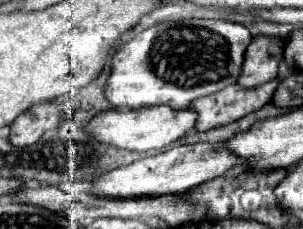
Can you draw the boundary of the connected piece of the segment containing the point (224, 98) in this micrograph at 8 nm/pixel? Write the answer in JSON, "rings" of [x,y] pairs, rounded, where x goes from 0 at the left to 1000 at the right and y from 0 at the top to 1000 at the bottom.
{"rings":[[[898,345],[891,362],[838,389],[799,389],[779,362],[713,397],[700,415],[680,415],[667,432],[647,432],[627,476],[653,493],[640,572],[667,581],[706,555],[752,546],[766,528],[785,528],[792,511],[858,476],[865,459],[891,450],[904,380],[917,380],[917,345]]]}

